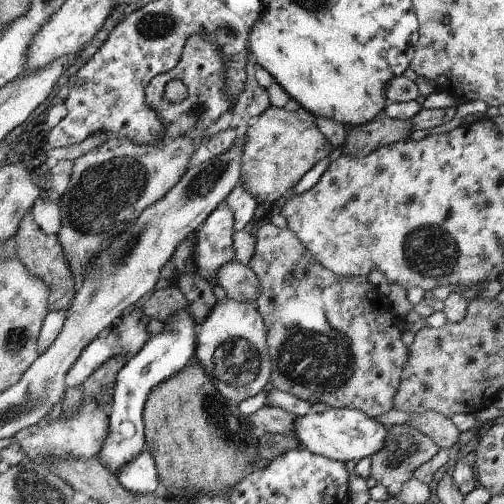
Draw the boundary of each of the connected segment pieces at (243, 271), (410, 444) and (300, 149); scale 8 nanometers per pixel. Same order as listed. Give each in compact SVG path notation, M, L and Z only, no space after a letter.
M238 261L221 267L216 274L217 284L226 292L227 298L245 303L259 301L262 284L250 266Z
M408 425L389 426L388 441L385 442L384 448L371 456L371 476L389 490L399 488L404 482L413 478L413 472L428 462L439 449L431 438L415 428Z
M268 107L250 120L242 134L247 135L242 172L243 187L263 205L277 207L309 170L334 150L333 144L320 132L316 118L306 109L287 111Z

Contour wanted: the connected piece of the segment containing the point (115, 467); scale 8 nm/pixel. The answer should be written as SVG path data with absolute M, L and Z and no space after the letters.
M182 309L165 324L165 330L151 338L136 357L125 362L122 370L117 374L109 414L110 434L99 454L99 461L113 475L117 475L122 467L131 463L145 450L143 410L146 401L164 380L186 367L188 360L195 354L197 329L198 327L189 315L189 309Z

